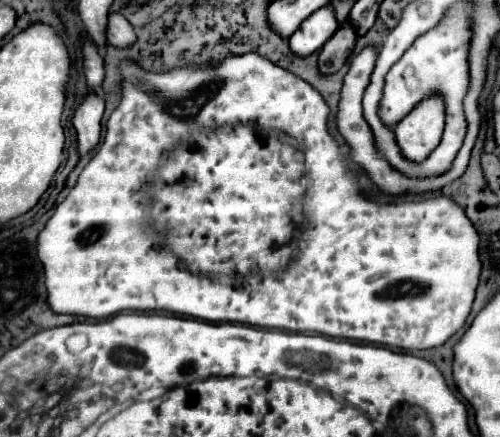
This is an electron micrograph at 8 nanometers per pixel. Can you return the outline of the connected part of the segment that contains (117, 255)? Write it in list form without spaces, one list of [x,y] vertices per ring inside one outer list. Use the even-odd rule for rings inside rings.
[[[256,52],[232,56],[218,68],[176,68],[164,74],[150,74],[128,60],[120,64],[120,70],[124,74],[122,100],[110,116],[112,120],[110,126],[106,126],[102,146],[86,166],[86,182],[76,182],[38,236],[38,256],[46,270],[48,304],[54,312],[108,318],[122,310],[166,310],[208,322],[238,322],[290,332],[324,334],[402,350],[426,350],[442,346],[464,326],[474,302],[478,272],[482,270],[478,260],[478,234],[474,232],[474,226],[458,208],[458,204],[446,200],[446,196],[424,200],[398,198],[389,203],[364,200],[362,192],[358,190],[358,182],[346,172],[340,160],[338,144],[326,132],[326,102],[302,78],[278,68],[276,64],[270,64],[270,60],[262,60],[262,56]],[[150,218],[158,220],[158,230],[163,230],[161,234],[165,237],[163,244],[154,243],[158,234],[154,232]]]

